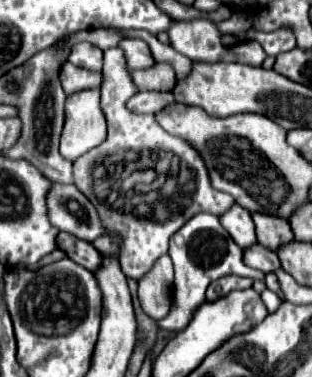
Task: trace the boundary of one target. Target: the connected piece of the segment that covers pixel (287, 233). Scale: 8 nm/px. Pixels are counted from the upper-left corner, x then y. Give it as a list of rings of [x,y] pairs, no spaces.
[[[253,215],[253,221],[259,243],[271,251],[279,251],[281,245],[287,245],[295,239],[291,225],[285,219],[271,215]]]

